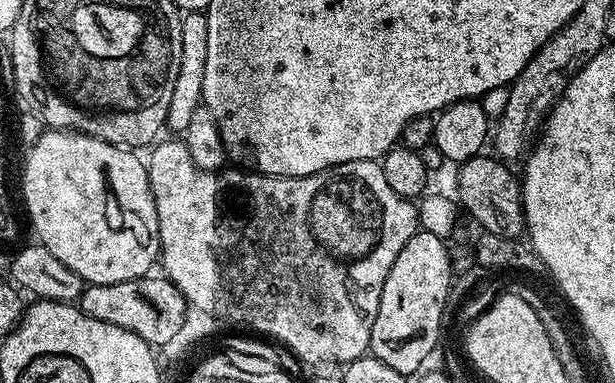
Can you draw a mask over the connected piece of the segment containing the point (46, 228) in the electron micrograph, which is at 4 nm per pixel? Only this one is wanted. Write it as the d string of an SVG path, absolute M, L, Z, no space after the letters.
M46 129L39 140L28 147L26 151L26 164L22 167L22 199L26 202L26 211L30 214L30 223L38 234L37 242L52 253L52 257L60 257L72 273L79 275L87 284L92 283L119 283L120 281L132 281L141 279L151 274L150 266L157 264L160 259L158 245L158 218L156 217L156 205L152 197L152 189L148 181L146 163L138 160L133 150L117 147L114 143L100 141L91 135L85 135L79 131L59 131Z

